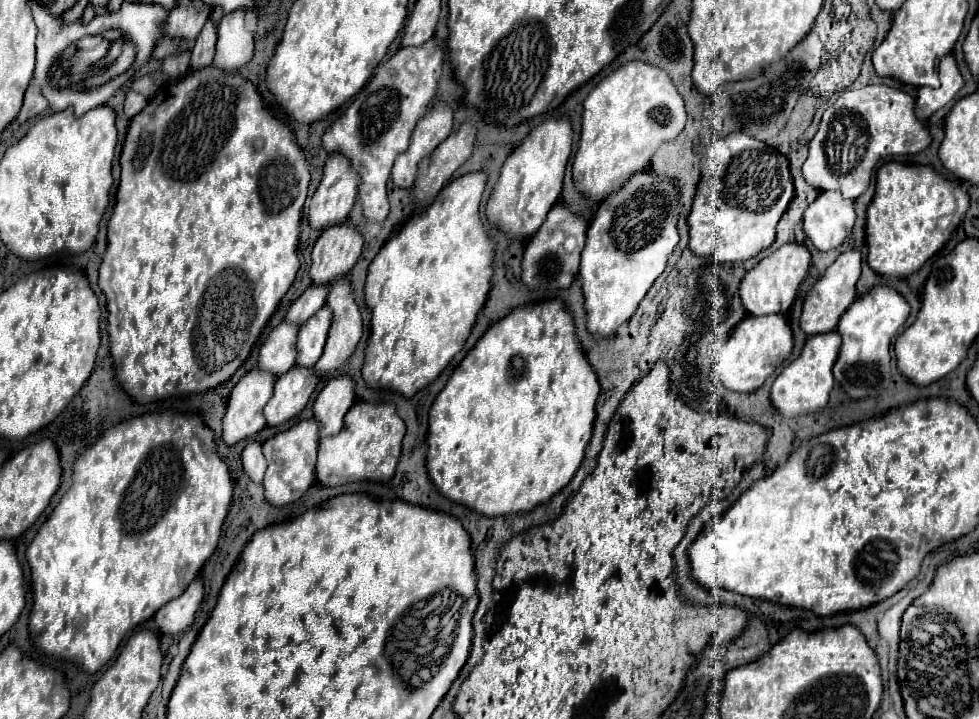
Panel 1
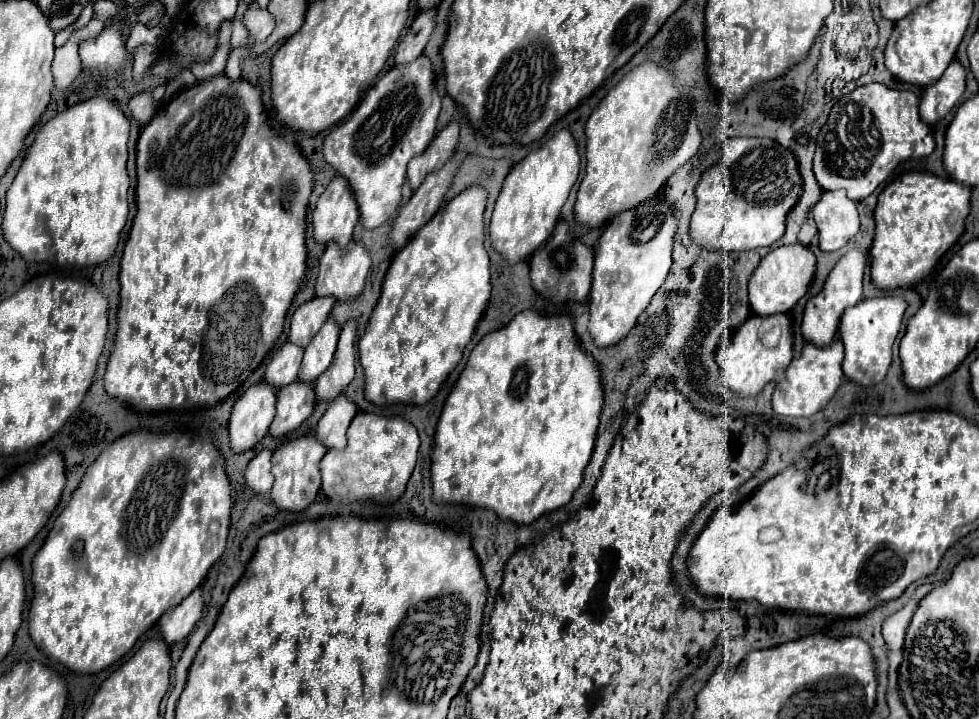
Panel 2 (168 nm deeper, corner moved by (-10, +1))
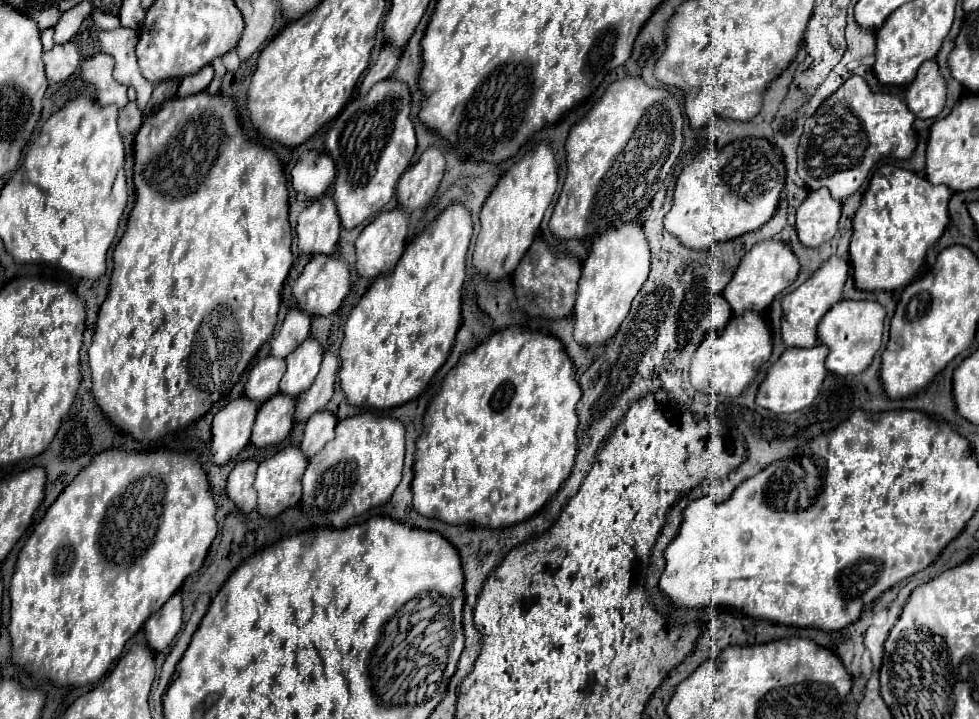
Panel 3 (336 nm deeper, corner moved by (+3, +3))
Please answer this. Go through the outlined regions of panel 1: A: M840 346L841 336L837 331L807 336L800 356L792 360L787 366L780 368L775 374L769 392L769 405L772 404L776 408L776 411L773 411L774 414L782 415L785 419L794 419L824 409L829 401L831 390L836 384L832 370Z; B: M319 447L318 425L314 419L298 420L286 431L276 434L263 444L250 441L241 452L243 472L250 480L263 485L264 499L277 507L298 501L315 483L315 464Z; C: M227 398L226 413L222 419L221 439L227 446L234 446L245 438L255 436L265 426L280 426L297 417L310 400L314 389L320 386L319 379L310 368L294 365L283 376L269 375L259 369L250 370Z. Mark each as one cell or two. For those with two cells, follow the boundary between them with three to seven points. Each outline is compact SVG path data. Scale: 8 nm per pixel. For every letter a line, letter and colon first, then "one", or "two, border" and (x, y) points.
A: one
B: two, border (262, 444), (261, 448), (266, 461), (263, 484)
C: two, border (276, 377), (271, 395), (262, 408), (267, 425)

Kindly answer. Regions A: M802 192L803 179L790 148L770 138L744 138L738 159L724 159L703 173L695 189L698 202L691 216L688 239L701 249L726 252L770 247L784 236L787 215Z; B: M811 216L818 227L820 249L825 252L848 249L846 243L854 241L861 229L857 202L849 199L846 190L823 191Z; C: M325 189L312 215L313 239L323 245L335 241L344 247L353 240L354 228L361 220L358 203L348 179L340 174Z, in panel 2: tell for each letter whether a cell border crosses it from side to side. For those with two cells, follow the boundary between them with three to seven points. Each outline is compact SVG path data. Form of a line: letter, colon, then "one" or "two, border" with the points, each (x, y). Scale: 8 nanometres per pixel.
A: one
B: one
C: one

